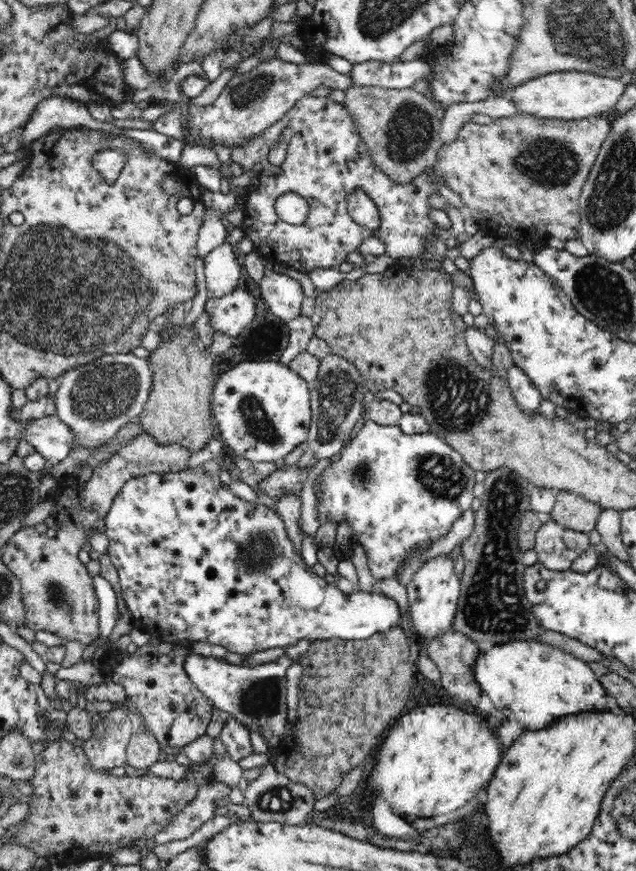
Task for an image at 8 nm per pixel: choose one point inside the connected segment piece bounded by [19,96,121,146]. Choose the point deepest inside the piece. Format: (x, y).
(52, 112)

